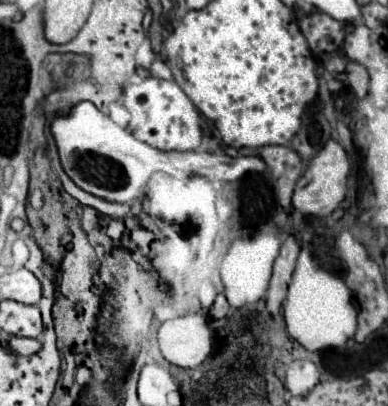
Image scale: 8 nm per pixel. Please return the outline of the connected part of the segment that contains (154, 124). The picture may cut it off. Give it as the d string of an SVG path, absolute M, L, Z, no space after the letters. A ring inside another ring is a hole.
M147 77L139 85L125 85L123 89L123 105L131 113L131 127L133 135L163 151L191 151L201 145L201 117L199 111L193 107L191 99L183 93L183 89L175 81L163 81L157 77Z

